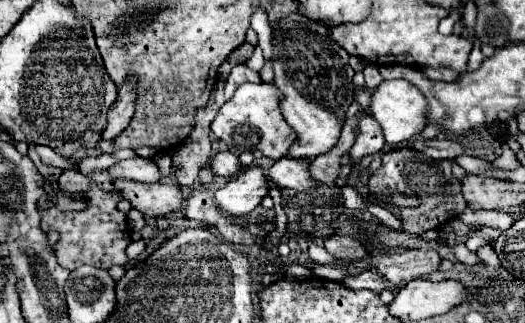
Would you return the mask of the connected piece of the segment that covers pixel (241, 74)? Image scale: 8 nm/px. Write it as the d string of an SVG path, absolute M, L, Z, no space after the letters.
M235 66L225 82L225 98L229 100L229 96L233 96L233 92L237 90L237 86L241 86L245 82L261 82L259 72L253 72L245 66Z

